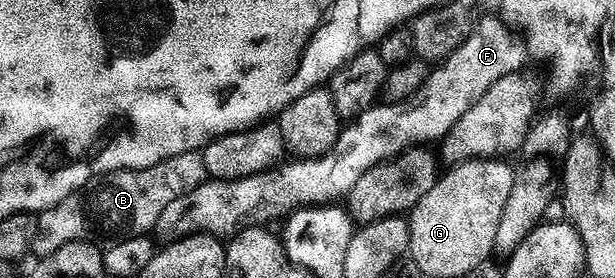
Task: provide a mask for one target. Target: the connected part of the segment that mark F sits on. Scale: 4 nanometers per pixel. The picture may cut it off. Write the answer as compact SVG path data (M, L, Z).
M500 16L485 17L482 21L480 18L468 39L451 56L445 58L443 63L430 68L423 87L419 87L416 95L410 97L408 101L401 101L398 105L378 103L367 111L363 111L358 117L352 118L342 128L331 151L327 151L321 157L289 159L268 169L266 173L247 175L243 179L234 181L206 179L199 187L195 187L195 191L187 191L187 195L179 195L179 199L167 203L163 215L159 215L155 233L158 233L162 237L160 240L165 243L177 241L181 237L189 237L193 233L210 233L213 237L229 239L243 232L244 229L268 226L270 224L268 221L273 221L276 217L284 218L294 209L324 205L344 198L351 191L351 187L355 187L355 183L363 176L363 171L371 171L371 167L393 160L397 154L405 152L406 149L420 146L422 143L433 143L444 137L445 133L457 122L459 115L463 115L463 111L470 109L479 99L479 95L483 95L483 91L487 91L496 81L503 79L503 75L518 72L522 68L521 63L526 61L527 54L524 44L512 35L514 36Z

